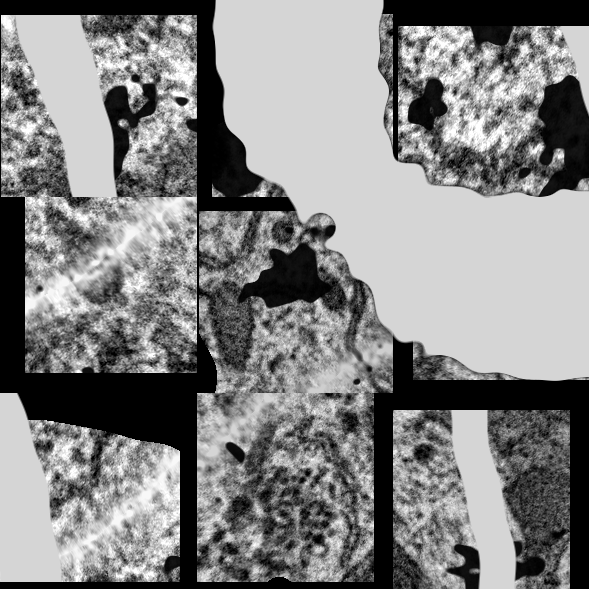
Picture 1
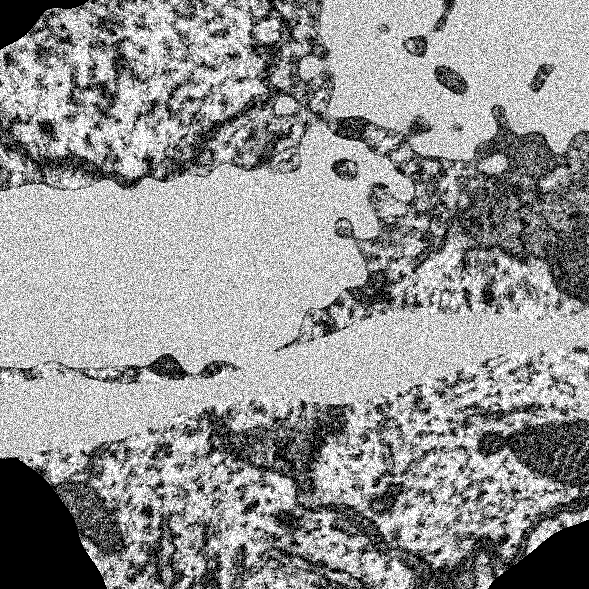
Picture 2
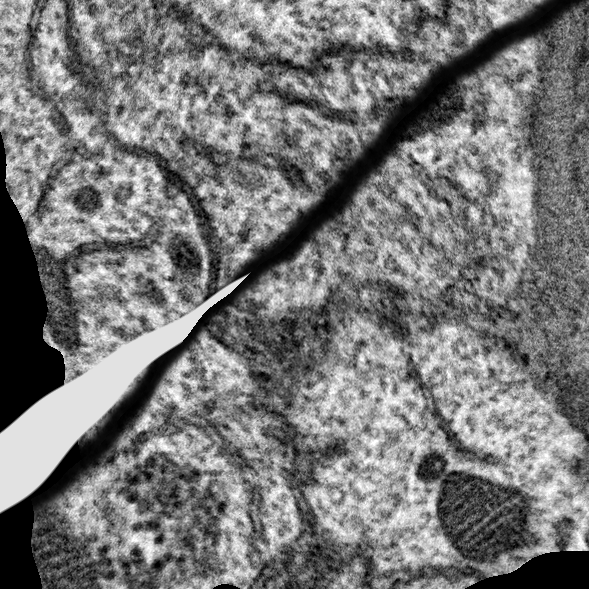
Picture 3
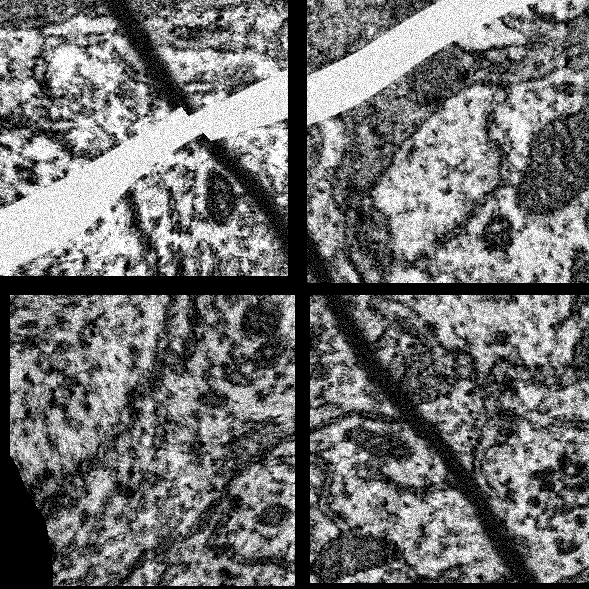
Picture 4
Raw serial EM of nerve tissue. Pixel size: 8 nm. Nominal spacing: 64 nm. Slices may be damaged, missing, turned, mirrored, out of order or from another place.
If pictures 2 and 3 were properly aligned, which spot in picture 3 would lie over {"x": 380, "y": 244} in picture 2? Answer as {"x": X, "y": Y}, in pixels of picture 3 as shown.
{"x": 410, "y": 259}

